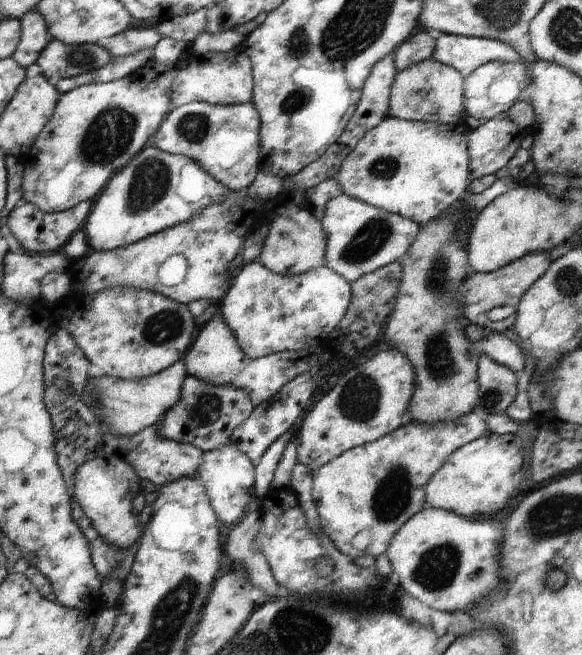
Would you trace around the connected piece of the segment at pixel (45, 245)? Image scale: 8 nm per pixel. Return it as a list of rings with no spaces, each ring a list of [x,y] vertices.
[[[84,201],[73,206],[70,210],[45,213],[38,210],[33,204],[21,202],[10,212],[4,224],[8,225],[14,238],[28,253],[37,255],[51,254],[58,250],[62,251],[70,238],[84,228],[93,203],[93,201]]]

